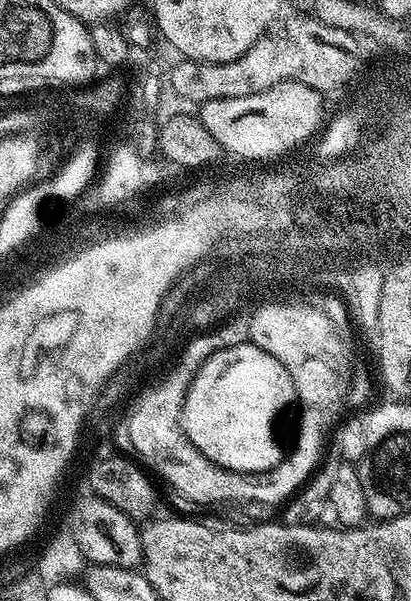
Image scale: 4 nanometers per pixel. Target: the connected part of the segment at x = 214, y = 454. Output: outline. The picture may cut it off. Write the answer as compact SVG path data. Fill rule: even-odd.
M248 341L216 352L197 370L192 384L187 388L182 426L194 447L217 466L240 470L243 474L257 474L260 470L272 469L282 461L284 450L278 447L274 439L274 421L278 413L294 401L294 381L292 376L288 376L284 364L280 364L276 356L268 356L268 352L254 345L253 341Z

